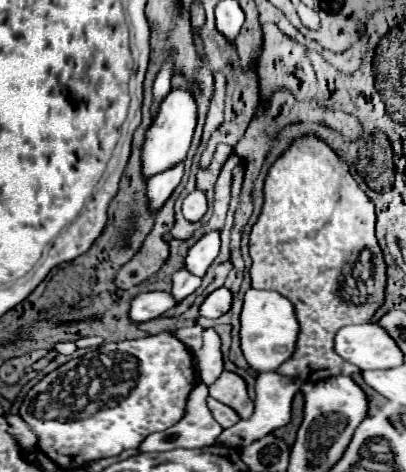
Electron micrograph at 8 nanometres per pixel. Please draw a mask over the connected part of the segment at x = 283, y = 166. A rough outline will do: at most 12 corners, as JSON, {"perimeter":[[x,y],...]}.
{"perimeter":[[316,134],[264,180],[252,288],[300,322],[280,368],[302,382],[358,368],[344,326],[384,302],[374,204]]}

